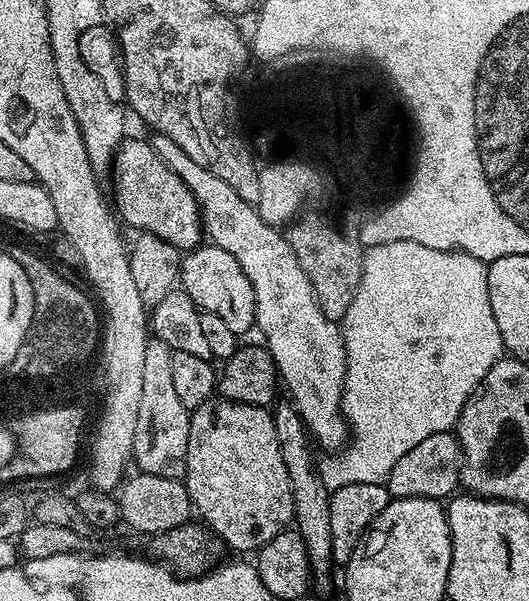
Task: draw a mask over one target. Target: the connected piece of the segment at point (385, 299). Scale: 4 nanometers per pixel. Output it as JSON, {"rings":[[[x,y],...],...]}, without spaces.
{"rings":[[[384,241],[378,245],[370,245],[364,250],[361,262],[361,278],[357,290],[353,293],[351,303],[344,317],[339,322],[341,337],[345,341],[345,386],[341,391],[341,416],[344,424],[353,432],[353,438],[344,446],[345,458],[338,463],[341,472],[340,484],[375,483],[382,484],[388,478],[391,467],[395,465],[411,449],[415,443],[427,439],[427,435],[447,433],[454,428],[457,417],[465,400],[480,384],[482,378],[496,361],[503,356],[503,346],[499,335],[499,323],[495,323],[495,311],[491,311],[491,295],[487,287],[487,265],[478,257],[463,253],[459,249],[436,249],[425,247],[415,241]]]}

